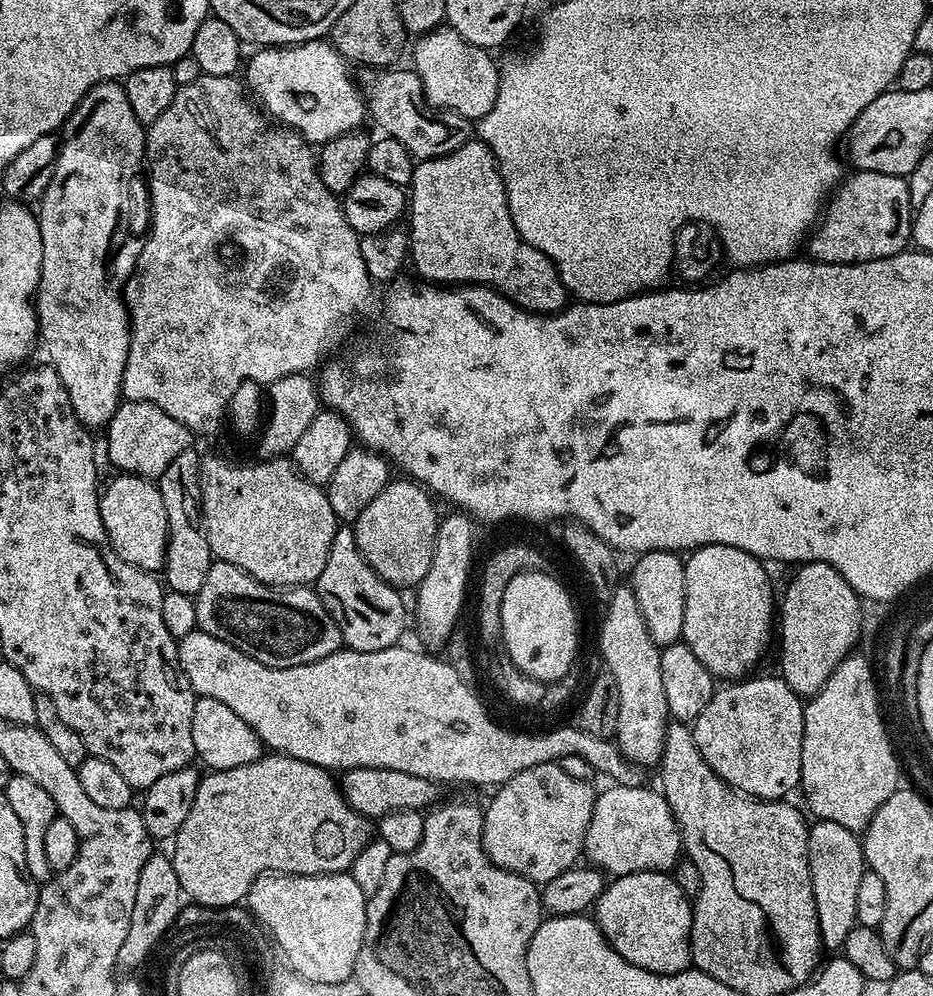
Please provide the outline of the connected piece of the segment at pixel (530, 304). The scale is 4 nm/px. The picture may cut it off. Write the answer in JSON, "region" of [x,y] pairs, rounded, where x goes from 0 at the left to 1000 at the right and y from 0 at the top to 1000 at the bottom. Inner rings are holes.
{"region":[[[504,139],[491,151],[482,155],[474,155],[469,159],[449,162],[442,171],[442,183],[439,186],[439,221],[442,217],[442,229],[439,228],[439,265],[446,268],[446,273],[451,282],[468,287],[522,287],[532,290],[536,296],[551,303],[556,309],[566,313],[591,315],[600,312],[610,304],[611,294],[600,281],[598,271],[593,267],[592,260],[581,251],[568,247],[557,238],[551,227],[551,219],[547,219],[547,207],[542,199],[540,181],[536,177],[536,167],[532,164],[532,156],[523,150],[518,140]]]}

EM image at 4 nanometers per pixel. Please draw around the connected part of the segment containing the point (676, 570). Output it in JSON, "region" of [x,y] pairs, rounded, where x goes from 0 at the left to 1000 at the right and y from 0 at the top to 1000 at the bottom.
{"region":[[[692,554],[677,570],[675,589],[680,600],[684,600],[684,612],[688,612],[688,620],[695,630],[699,644],[705,649],[723,647],[731,640],[731,620],[735,616],[735,576],[733,562],[723,554]]]}

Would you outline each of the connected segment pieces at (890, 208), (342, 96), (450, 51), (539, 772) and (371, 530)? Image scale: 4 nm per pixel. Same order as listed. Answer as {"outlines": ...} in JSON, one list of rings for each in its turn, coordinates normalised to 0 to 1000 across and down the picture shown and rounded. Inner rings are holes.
{"outlines":[[[[921,171],[906,176],[894,195],[889,196],[885,208],[877,224],[869,230],[864,241],[865,256],[876,263],[885,265],[927,265],[941,259],[954,259],[970,252],[977,239],[977,219],[980,210],[975,201],[973,182],[968,177],[923,173]]],[[[350,39],[308,46],[283,46],[271,52],[274,53],[267,60],[265,57],[259,80],[278,107],[297,126],[320,133],[335,147],[380,133],[389,126],[386,124],[392,120],[389,91],[379,76],[373,73],[374,61],[364,56]]],[[[479,26],[466,28],[464,32],[453,33],[453,35],[451,35],[447,40],[450,41],[447,42],[446,49],[442,52],[442,60],[446,63],[443,64],[444,70],[450,75],[450,81],[454,87],[454,96],[463,104],[463,107],[477,108],[483,112],[490,112],[491,114],[498,116],[504,122],[513,122],[519,119],[521,114],[525,114],[525,106],[529,106],[529,100],[534,98],[534,86],[536,85],[536,73],[538,71],[537,65],[535,63],[532,65],[531,62],[527,61],[528,53],[524,51],[524,49],[513,48],[504,42],[499,42],[499,38],[495,38],[495,34],[491,34],[486,28],[481,28]]],[[[584,765],[581,769],[568,769],[564,773],[559,773],[555,777],[547,780],[541,787],[535,788],[531,792],[532,795],[527,799],[527,804],[521,807],[519,811],[519,832],[517,833],[517,845],[519,847],[519,856],[525,860],[528,867],[536,871],[547,873],[551,878],[559,878],[565,884],[570,884],[576,890],[582,890],[589,887],[594,882],[598,882],[598,878],[602,878],[611,870],[614,870],[623,862],[626,853],[626,842],[628,841],[628,833],[632,829],[632,821],[637,817],[637,805],[639,804],[640,792],[635,792],[636,788],[629,783],[621,783],[620,781],[611,781],[611,777],[607,777],[607,773],[602,773],[599,766]]],[[[441,480],[428,481],[417,484],[409,496],[405,496],[405,500],[401,500],[401,504],[388,512],[388,516],[379,523],[379,533],[384,552],[388,552],[388,560],[392,560],[394,567],[421,590],[442,592],[452,584],[452,580],[457,580],[457,572],[461,572],[461,560],[465,560],[469,517],[467,518],[467,510],[463,507],[464,499],[451,487]]]]}

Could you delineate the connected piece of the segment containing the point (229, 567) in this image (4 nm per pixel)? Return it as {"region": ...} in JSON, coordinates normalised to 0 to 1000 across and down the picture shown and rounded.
{"region":[[[228,561],[221,576],[221,584],[217,584],[217,592],[208,601],[213,634],[229,637],[232,643],[247,645],[249,651],[259,653],[268,661],[290,671],[335,667],[341,665],[341,661],[349,661],[364,654],[367,650],[364,634],[358,620],[354,620],[354,616],[345,608],[338,593],[330,588],[298,590],[290,586],[282,586],[271,578],[265,578],[255,568],[241,562]]]}

